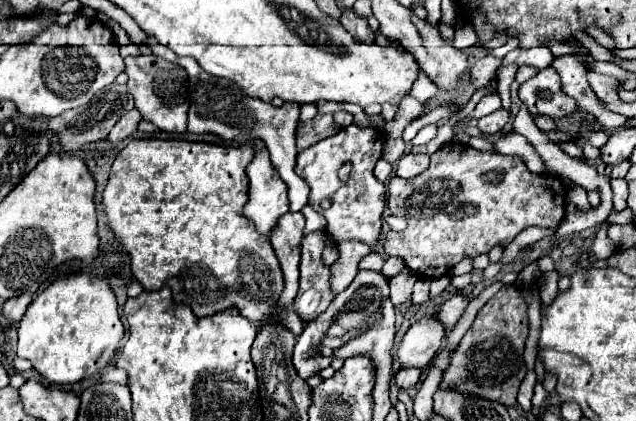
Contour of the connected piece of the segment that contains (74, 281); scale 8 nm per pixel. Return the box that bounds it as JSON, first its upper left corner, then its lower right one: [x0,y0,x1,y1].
[17,275,123,387]

